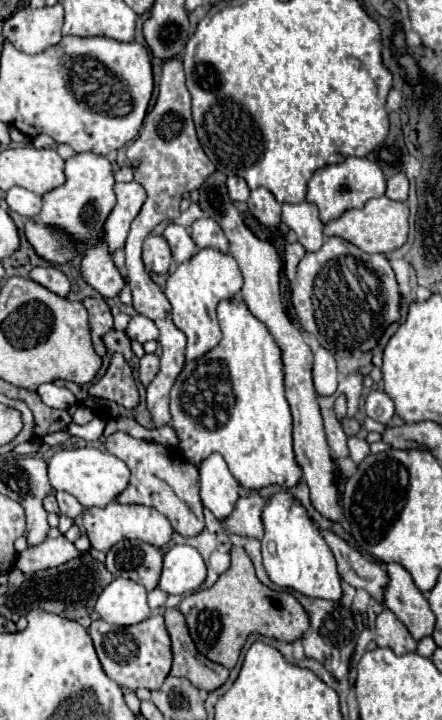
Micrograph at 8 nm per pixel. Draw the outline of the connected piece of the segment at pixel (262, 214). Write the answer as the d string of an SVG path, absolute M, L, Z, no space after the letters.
M256 188L250 194L248 208L252 216L264 226L278 226L280 224L280 204L276 202L274 194L266 188Z

